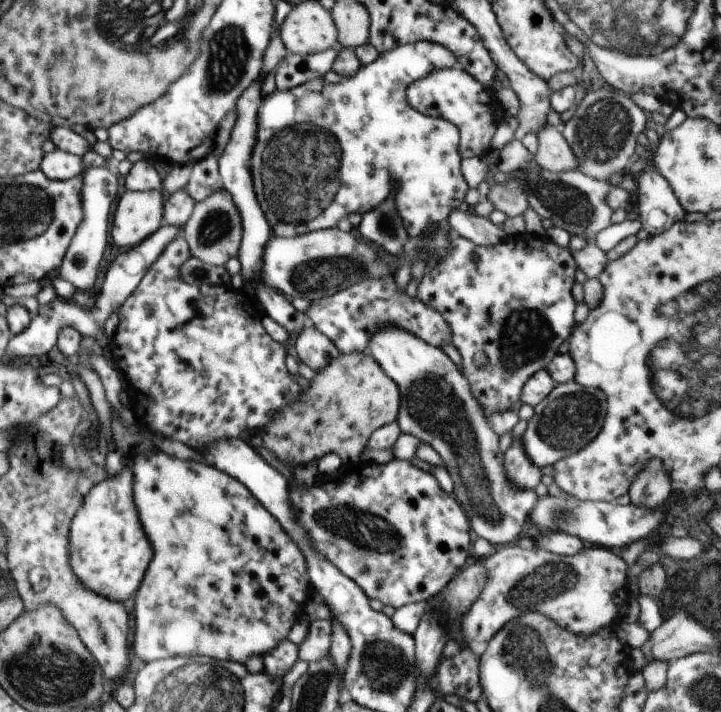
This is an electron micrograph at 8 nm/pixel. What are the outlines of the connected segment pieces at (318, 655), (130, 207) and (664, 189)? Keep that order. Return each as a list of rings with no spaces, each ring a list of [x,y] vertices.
[[[318,619],[309,623],[307,637],[297,645],[298,658],[304,662],[313,663],[328,656],[331,649],[332,624],[330,619]]]
[[[126,190],[112,218],[112,240],[118,248],[134,248],[162,226],[162,194],[159,190]]]
[[[648,164],[635,180],[638,186],[638,216],[642,230],[649,236],[666,232],[675,222],[684,221],[684,208],[670,183],[652,164]]]

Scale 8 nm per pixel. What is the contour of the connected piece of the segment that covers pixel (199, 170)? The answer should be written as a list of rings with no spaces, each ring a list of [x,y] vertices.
[[[210,153],[207,157],[191,165],[192,175],[185,188],[188,190],[188,196],[192,196],[196,200],[196,203],[208,198],[214,192],[223,190],[218,159]]]

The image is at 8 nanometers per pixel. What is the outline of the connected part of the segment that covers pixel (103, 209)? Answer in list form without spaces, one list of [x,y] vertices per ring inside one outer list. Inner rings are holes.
[[[106,167],[85,168],[83,170],[85,186],[83,188],[83,211],[85,220],[77,231],[77,236],[73,239],[69,247],[68,254],[59,268],[58,277],[70,282],[80,290],[94,289],[94,282],[98,276],[98,264],[104,258],[106,246],[108,246],[108,214],[112,208],[112,202],[118,194],[118,178]]]

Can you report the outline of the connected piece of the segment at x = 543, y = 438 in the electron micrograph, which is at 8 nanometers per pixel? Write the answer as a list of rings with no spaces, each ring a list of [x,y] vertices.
[[[575,380],[558,383],[546,398],[534,407],[534,416],[521,436],[522,448],[536,468],[556,464],[562,458],[580,452],[600,434],[606,422],[606,394],[596,387],[583,387]]]

